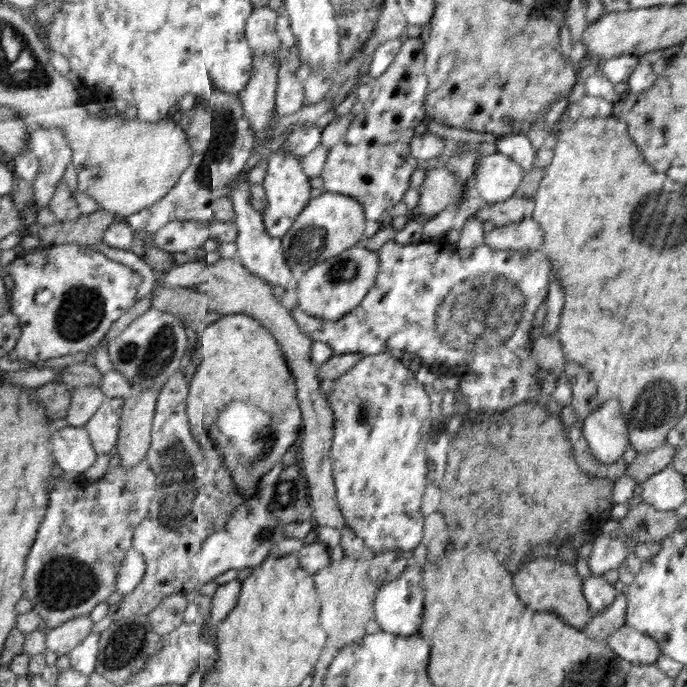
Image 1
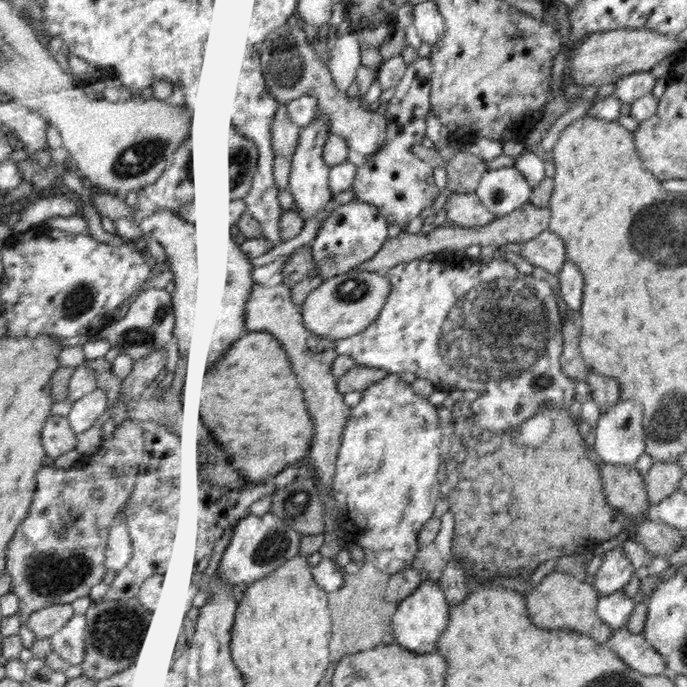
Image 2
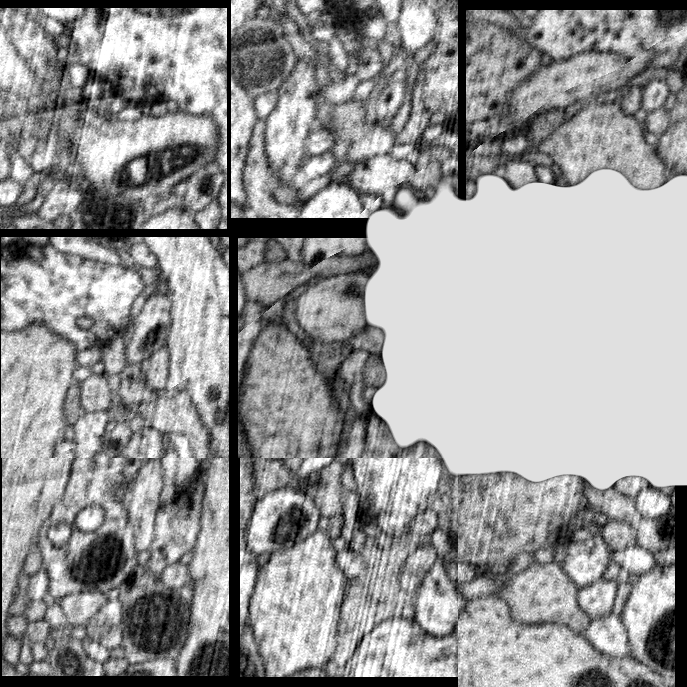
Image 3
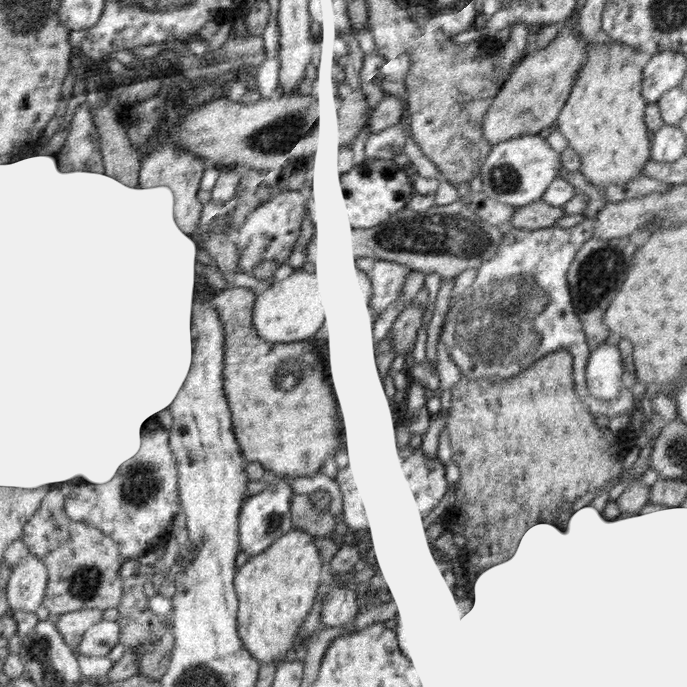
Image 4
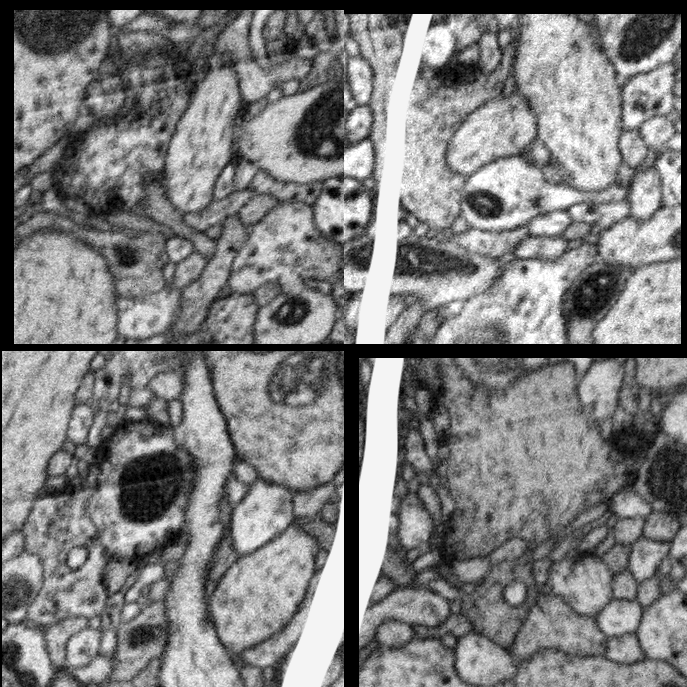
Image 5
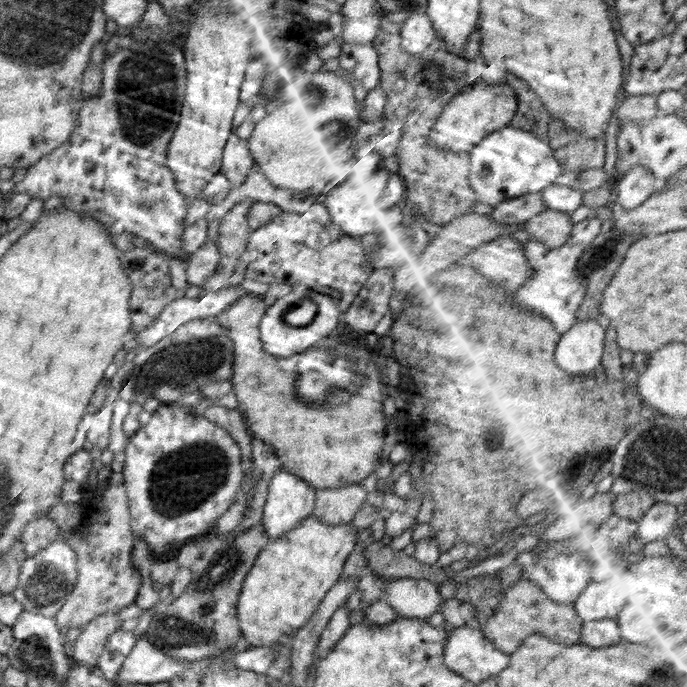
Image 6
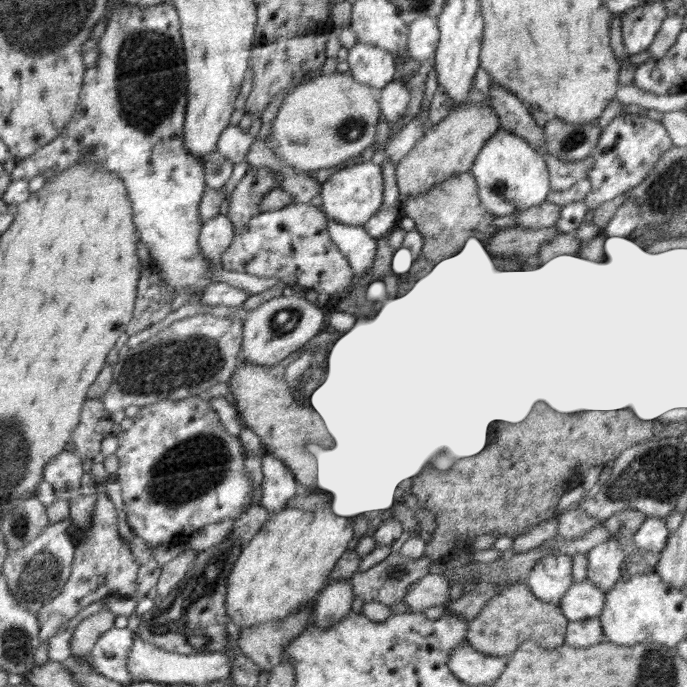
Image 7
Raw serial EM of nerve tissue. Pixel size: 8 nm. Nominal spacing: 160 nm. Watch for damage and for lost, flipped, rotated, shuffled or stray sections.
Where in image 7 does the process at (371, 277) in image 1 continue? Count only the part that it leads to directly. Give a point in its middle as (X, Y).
(278, 329)

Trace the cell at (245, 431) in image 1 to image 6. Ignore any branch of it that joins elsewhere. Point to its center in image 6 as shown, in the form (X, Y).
(337, 443)

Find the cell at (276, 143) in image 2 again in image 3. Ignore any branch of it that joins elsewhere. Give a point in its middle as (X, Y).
(258, 179)

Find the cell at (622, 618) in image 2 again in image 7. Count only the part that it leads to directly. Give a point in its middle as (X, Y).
(583, 601)

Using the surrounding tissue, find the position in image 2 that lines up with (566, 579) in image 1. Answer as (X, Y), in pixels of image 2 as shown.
(583, 595)

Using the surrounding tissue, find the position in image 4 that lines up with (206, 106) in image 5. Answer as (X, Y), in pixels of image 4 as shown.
(187, 106)

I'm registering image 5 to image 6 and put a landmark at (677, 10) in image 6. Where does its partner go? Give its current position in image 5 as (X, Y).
(674, 38)

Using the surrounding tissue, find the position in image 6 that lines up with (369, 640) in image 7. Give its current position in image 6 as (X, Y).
(380, 641)

